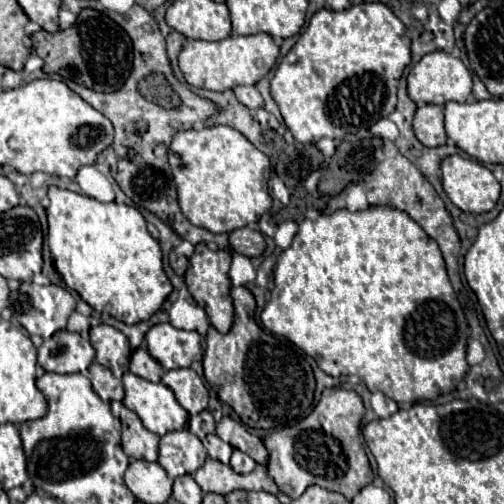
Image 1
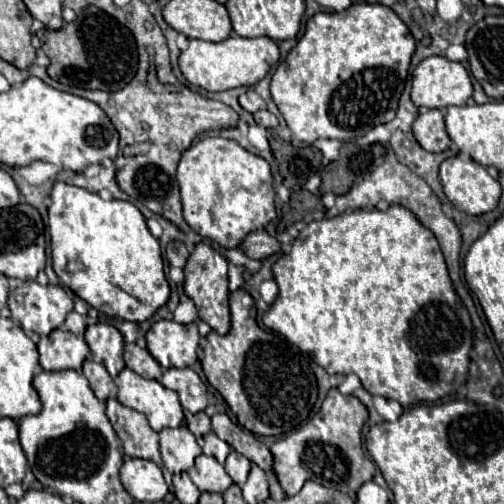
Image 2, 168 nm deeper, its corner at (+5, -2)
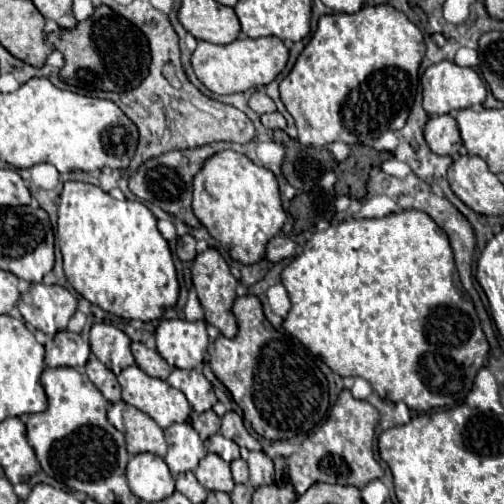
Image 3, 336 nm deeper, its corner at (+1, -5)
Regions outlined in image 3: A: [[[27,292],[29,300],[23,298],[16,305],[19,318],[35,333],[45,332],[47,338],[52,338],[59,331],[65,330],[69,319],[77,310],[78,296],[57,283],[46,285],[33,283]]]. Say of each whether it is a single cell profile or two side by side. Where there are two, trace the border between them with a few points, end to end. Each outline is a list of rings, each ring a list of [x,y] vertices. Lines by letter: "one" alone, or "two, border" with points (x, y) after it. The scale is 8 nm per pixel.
A: one

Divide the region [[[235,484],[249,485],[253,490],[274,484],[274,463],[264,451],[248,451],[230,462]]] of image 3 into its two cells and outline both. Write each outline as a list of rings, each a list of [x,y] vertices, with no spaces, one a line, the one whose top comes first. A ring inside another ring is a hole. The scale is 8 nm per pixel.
[[[248,451],[245,459],[248,464],[249,487],[254,490],[274,484],[274,463],[264,451]]]
[[[242,455],[240,458],[235,459],[235,461],[231,461],[230,469],[235,484],[248,485],[249,472],[245,456]]]

